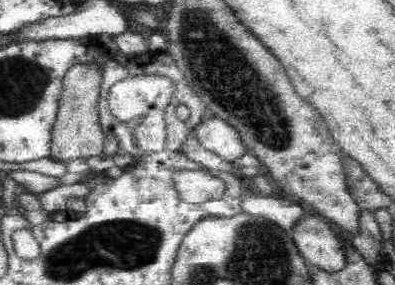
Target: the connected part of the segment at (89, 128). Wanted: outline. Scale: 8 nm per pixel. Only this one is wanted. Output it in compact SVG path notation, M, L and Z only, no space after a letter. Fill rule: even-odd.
M102 31L95 37L97 49L92 59L86 63L78 63L68 68L63 77L61 98L59 99L58 117L51 131L52 155L54 159L68 161L78 156L90 157L104 155L104 131L100 126L98 96L100 83L104 75L104 63L102 60L112 60L120 52L114 36Z

